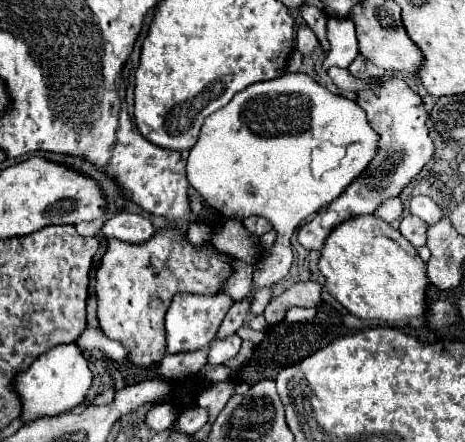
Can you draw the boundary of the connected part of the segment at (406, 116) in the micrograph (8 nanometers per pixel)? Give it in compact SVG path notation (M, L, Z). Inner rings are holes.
M357 55L347 69L353 77L361 81L371 81L371 79L377 81L377 87L357 91L357 103L367 113L367 121L373 127L373 131L379 135L377 153L375 153L375 159L371 159L371 163L367 165L367 171L363 171L363 175L359 175L359 179L355 179L355 183L351 183L351 187L347 187L347 191L343 191L343 195L335 199L335 203L329 203L327 207L323 207L309 223L301 227L299 243L309 251L321 249L327 239L327 233L331 233L331 229L335 229L343 221L359 215L371 215L385 199L399 197L403 189L421 173L421 169L429 163L429 159L435 153L435 147L427 129L429 113L417 91L413 91L399 77L367 75L363 55Z

